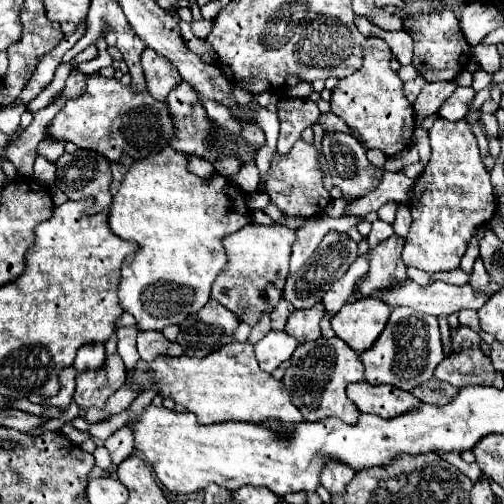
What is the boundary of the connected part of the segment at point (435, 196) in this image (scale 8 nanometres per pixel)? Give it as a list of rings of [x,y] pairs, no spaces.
[[[437,119],[429,129],[429,141],[431,161],[415,181],[409,199],[413,223],[403,247],[403,261],[407,267],[423,271],[453,271],[465,255],[475,225],[487,223],[495,215],[497,201],[467,119],[455,123]]]

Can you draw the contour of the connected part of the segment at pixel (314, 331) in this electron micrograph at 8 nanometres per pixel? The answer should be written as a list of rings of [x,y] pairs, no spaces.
[[[317,303],[315,307],[305,309],[305,311],[293,311],[285,325],[285,333],[295,337],[297,343],[307,343],[307,341],[319,339],[321,337],[319,321],[321,321],[323,313],[325,313],[323,303]]]

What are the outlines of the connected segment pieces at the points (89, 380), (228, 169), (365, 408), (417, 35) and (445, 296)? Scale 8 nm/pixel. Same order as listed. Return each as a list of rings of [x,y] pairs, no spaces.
[[[115,353],[105,359],[105,363],[95,371],[83,371],[77,375],[75,403],[83,409],[103,407],[105,401],[125,383],[127,373],[123,359]]]
[[[221,157],[221,159],[217,159],[215,161],[215,167],[217,167],[217,171],[221,173],[221,175],[225,175],[225,177],[231,177],[231,175],[235,175],[237,171],[239,171],[239,161],[235,159],[235,157]]]
[[[367,381],[351,383],[347,387],[347,397],[361,413],[371,413],[383,419],[403,415],[421,405],[419,399],[415,399],[415,395],[409,391],[401,391],[391,385],[371,385]]]
[[[439,11],[439,13],[415,13],[409,17],[403,17],[403,29],[409,31],[411,39],[415,39],[413,43],[413,67],[417,71],[417,75],[421,75],[427,83],[431,81],[453,81],[469,63],[471,59],[471,45],[465,41],[461,29],[459,29],[459,21],[455,17],[453,11]]]
[[[407,281],[405,285],[399,285],[399,287],[393,287],[391,291],[383,291],[383,295],[375,295],[383,301],[387,301],[391,307],[397,307],[397,305],[405,305],[405,307],[411,307],[411,309],[417,309],[421,313],[427,313],[427,315],[435,315],[435,317],[447,317],[447,315],[453,315],[453,313],[459,313],[463,309],[475,309],[479,311],[487,299],[499,291],[499,283],[495,281],[489,281],[487,285],[487,291],[485,293],[473,293],[473,287],[469,283],[465,285],[449,285],[449,283],[443,283],[443,281],[435,281],[427,287],[421,287],[413,281]]]

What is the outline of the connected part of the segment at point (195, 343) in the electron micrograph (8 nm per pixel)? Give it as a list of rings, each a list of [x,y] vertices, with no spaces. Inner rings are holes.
[[[209,299],[203,309],[199,309],[197,313],[191,313],[179,325],[177,343],[183,347],[185,355],[189,355],[189,357],[207,357],[209,353],[213,353],[219,347],[233,341],[233,331],[237,329],[237,325],[239,325],[239,321],[235,319],[235,315],[231,315],[231,311],[227,311],[219,301]]]

